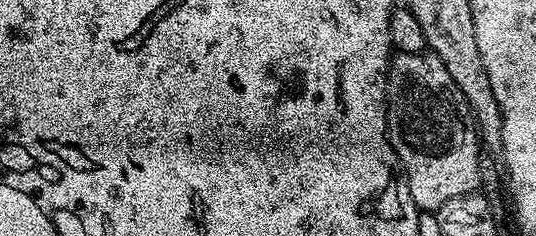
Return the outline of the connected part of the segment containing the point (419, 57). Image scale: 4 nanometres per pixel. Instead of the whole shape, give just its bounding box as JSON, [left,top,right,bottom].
[387,53,481,212]

